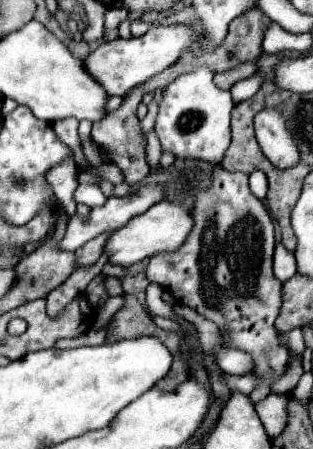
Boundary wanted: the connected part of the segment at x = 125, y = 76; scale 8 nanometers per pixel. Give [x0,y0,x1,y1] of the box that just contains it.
[84,24,196,96]

